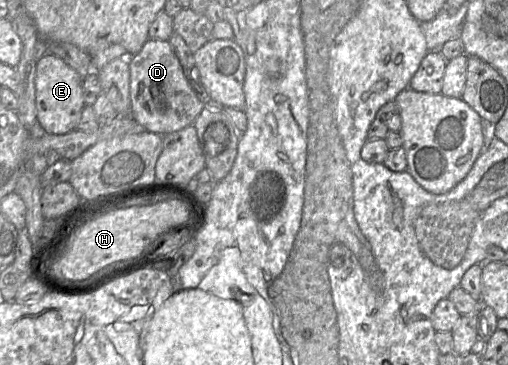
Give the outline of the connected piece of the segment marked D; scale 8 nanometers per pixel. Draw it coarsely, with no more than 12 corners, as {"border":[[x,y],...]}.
{"border":[[169,41],[129,56],[131,116],[161,136],[205,107]]}

